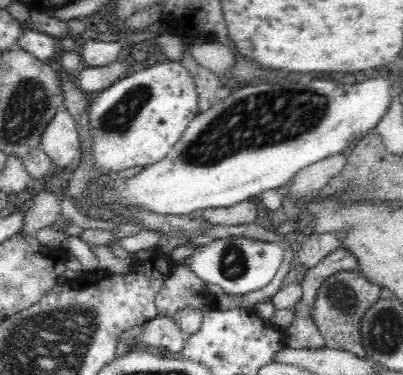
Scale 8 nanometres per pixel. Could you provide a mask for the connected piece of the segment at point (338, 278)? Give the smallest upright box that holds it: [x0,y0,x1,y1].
[308,270,382,358]

